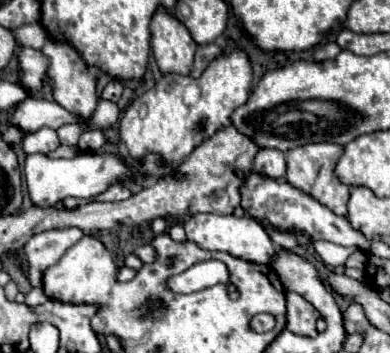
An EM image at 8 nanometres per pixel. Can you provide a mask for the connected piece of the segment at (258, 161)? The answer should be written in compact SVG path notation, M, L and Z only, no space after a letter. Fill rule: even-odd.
M259 150L253 160L253 172L265 174L269 178L285 176L285 152L281 150Z

